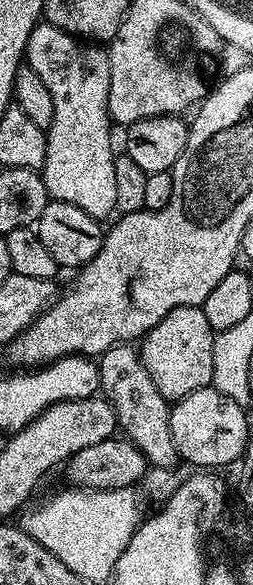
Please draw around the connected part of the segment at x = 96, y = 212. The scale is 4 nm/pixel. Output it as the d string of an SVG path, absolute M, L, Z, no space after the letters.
M42 20L32 28L32 36L28 36L24 62L35 70L40 80L44 80L48 92L52 92L54 116L50 129L46 131L46 159L40 171L46 191L53 201L67 202L88 212L88 216L106 220L116 210L116 151L110 143L112 111L108 108L108 96L112 93L109 53L101 45L91 44Z

